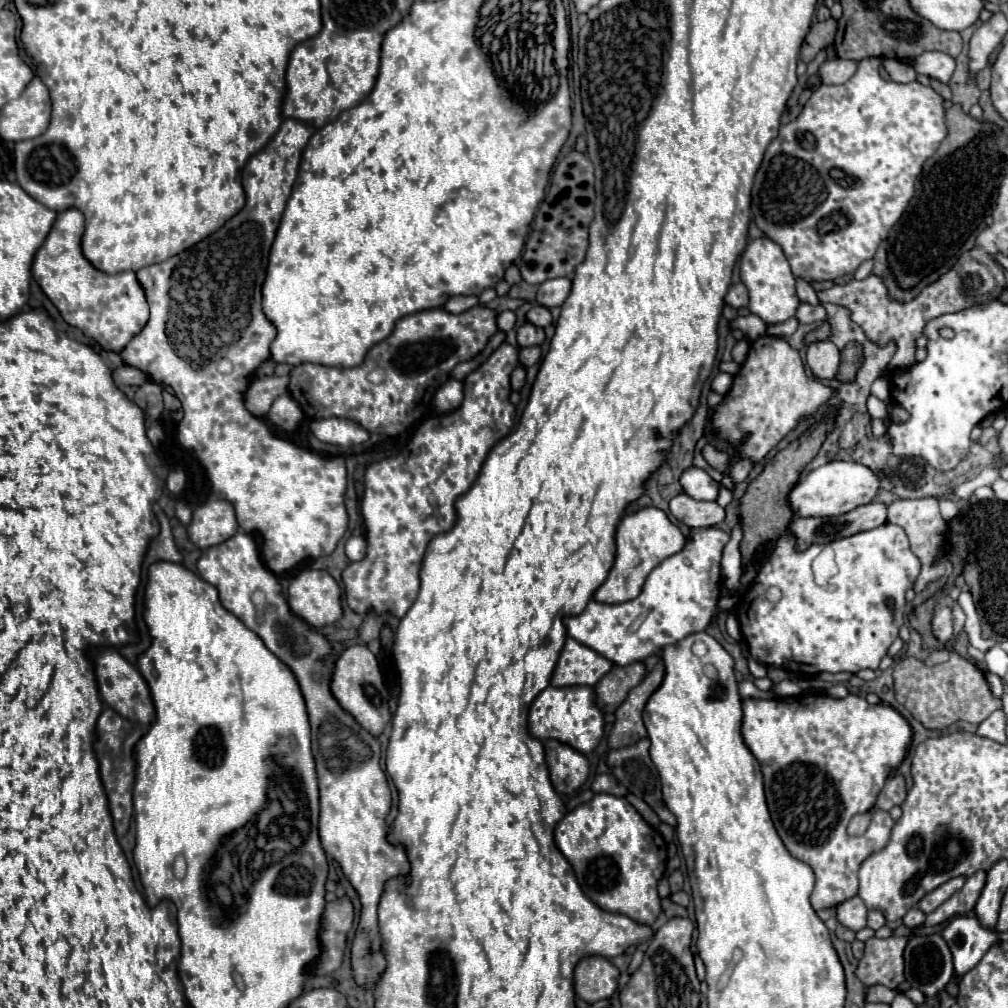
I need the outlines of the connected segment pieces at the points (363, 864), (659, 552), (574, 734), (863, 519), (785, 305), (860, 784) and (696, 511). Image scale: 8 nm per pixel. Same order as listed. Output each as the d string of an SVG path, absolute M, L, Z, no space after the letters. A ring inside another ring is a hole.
M236 533L230 539L226 539L220 545L214 545L210 549L206 549L202 553L202 557L198 559L198 573L204 581L212 583L218 593L220 593L220 601L222 605L232 611L248 629L252 629L254 633L258 633L258 637L264 641L264 645L276 653L294 673L298 673L298 683L302 685L302 693L308 705L308 715L310 715L310 725L312 725L312 753L316 759L316 773L318 773L318 783L320 783L320 841L324 851L336 859L340 863L342 873L346 875L346 879L350 881L350 885L356 889L360 903L362 903L362 911L360 911L360 923L356 929L356 939L352 943L352 973L354 973L354 981L364 987L364 989L374 989L378 985L378 981L382 979L384 971L386 971L386 955L382 951L382 939L380 939L380 927L378 927L378 919L376 919L376 903L380 903L380 891L384 891L384 883L388 879L396 879L396 875L404 875L404 871L408 871L408 855L404 855L404 847L396 847L394 843L388 843L388 825L386 825L386 817L390 813L390 803L392 803L392 795L390 795L390 787L388 787L388 779L386 773L380 769L380 743L374 735L370 735L364 727L360 727L356 723L356 719L352 717L350 723L350 715L344 713L338 705L338 701L334 699L334 695L330 693L328 681L330 681L330 673L332 667L326 665L322 667L322 661L326 655L332 653L328 641L310 629L308 623L304 623L302 619L298 619L296 615L290 613L286 599L280 595L280 583L276 581L274 573L268 571L258 555L258 547L254 543L254 539L248 533ZM262 593L264 601L256 603L254 595Z
M646 507L632 515L624 515L616 529L614 567L610 569L608 579L596 589L594 601L606 603L606 605L618 605L618 603L636 599L640 595L650 571L656 565L660 565L664 559L668 559L670 555L680 553L684 549L684 545L686 545L686 539L682 535L682 531L676 525L672 525L670 519L666 517L666 513L660 509Z
M546 687L530 705L528 715L530 735L536 739L558 739L560 743L570 745L580 753L590 753L602 733L604 733L604 717L600 709L594 705L594 689L592 687Z
M872 501L838 517L796 517L790 529L798 539L798 547L808 547L812 543L830 543L880 527L886 523L886 517L888 507L884 503Z
M768 237L752 239L740 259L740 277L750 293L750 303L748 303L750 311L760 319L764 319L764 323L772 325L794 317L796 307L800 305L796 297L796 279L788 267L788 259L782 247L776 241Z
M798 695L784 699L744 699L744 721L742 735L748 749L754 753L762 767L764 791L774 827L784 841L792 857L804 861L814 869L816 887L810 897L812 907L826 909L836 907L842 901L858 893L858 867L860 863L888 845L892 835L894 819L886 811L876 811L872 815L870 827L864 835L852 837L846 833L848 821L856 813L864 813L874 807L878 793L884 787L890 769L886 763L902 763L906 757L912 727L908 721L890 705L870 705L858 695L848 695L846 699L832 699L822 695Z
M686 493L670 501L670 513L688 527L714 527L724 521L724 509L716 501L696 501Z

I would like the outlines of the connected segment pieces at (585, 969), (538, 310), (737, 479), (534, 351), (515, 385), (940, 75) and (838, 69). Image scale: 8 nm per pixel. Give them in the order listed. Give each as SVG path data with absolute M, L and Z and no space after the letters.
M584 957L574 969L574 989L580 999L594 1003L610 999L618 985L618 969L604 957Z
M534 305L534 307L528 311L526 321L532 323L532 325L536 325L536 327L548 327L548 325L552 323L552 315L550 315L550 311L548 311L546 307Z
M746 459L738 461L738 463L730 469L730 477L732 477L732 481L734 481L736 485L738 485L738 483L742 483L742 481L748 477L750 469L752 469L752 461L746 461Z
M524 347L520 349L520 365L532 367L540 361L540 347Z
M516 367L511 374L511 388L513 391L520 391L524 386L526 381L526 371L524 371L524 367Z
M932 51L932 53L924 53L924 55L916 57L914 63L912 63L912 67L916 69L916 73L922 73L922 75L928 75L930 79L948 83L950 77L952 77L952 73L954 73L956 63L946 53Z
M852 59L824 61L822 67L820 67L822 83L828 83L828 85L846 83L856 73L856 67L858 67L858 61L852 61Z

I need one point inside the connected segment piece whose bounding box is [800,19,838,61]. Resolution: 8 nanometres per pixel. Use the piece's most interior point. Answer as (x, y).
(821, 35)

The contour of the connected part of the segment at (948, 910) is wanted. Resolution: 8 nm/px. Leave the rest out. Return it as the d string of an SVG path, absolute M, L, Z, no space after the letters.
M976 871L972 877L966 879L964 887L960 891L956 891L956 895L952 895L946 903L942 903L936 911L932 911L926 917L924 925L938 925L938 923L948 921L954 915L970 913L978 901L978 895L980 895L984 883L986 883L986 871Z

